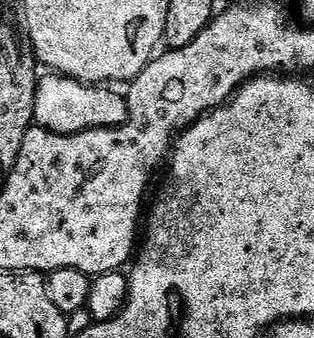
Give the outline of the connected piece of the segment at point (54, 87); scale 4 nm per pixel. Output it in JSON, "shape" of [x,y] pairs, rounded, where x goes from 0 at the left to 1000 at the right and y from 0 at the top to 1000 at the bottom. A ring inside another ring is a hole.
{"shape":[[[143,216],[121,231],[111,287],[111,364],[175,396],[245,396],[283,382],[347,382],[411,358],[408,290],[341,251],[280,251],[194,219]]]}

